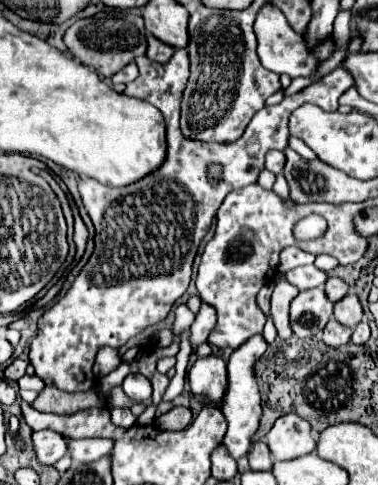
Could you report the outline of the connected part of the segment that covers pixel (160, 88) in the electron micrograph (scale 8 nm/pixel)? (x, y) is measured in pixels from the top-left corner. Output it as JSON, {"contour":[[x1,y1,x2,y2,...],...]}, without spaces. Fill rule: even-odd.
{"contour":[[175,50,173,58,167,64,153,62,147,56,139,56,135,62,137,62,141,74,137,80,133,80,131,84,125,86,123,94,133,96,133,98,141,98,141,100,145,100,161,110,165,124,167,124,167,156,165,156,165,164,161,164,161,168,157,168,157,172,151,172,149,176,145,176,145,180,137,180,137,184,129,184,125,188,109,188,109,186,99,184,93,178,79,180,79,194,81,194,83,206,85,206,85,210,91,216,93,226,95,226,95,250,93,250,89,262,85,264,85,268,73,280,67,294,39,318,37,336,33,338,33,342,29,346,29,362,35,366,35,374,45,382,45,386,55,386,55,388,65,390,65,392,87,392,87,390,95,388,97,380,95,380,91,368,93,368,95,354,97,354,101,344,123,346,129,338,141,334,149,326,163,322,169,316,173,304,185,294,185,290,189,286,193,258,195,258,197,248,199,248,203,236,207,234,221,202,225,200,225,196,235,188,243,188,243,186,257,182,259,172,265,166,265,154,271,148,285,150,287,140,289,140,287,122,289,122,291,112,305,102,313,102,327,112,331,112,331,110,335,112,339,106,337,104,339,96,347,88,353,86,351,74,345,72,341,66,337,66,333,72,325,74,323,78,309,84,301,92,297,92,289,98,283,98,281,104,265,106,263,110,259,110,253,116,253,120,249,122,245,134,237,142,233,142,233,144,193,142,193,140,187,140,179,130,181,96,183,96,185,84,189,80,187,50],[211,162,223,164,223,168,225,168,225,176,217,186,211,186,207,182,207,164,211,164]]}

